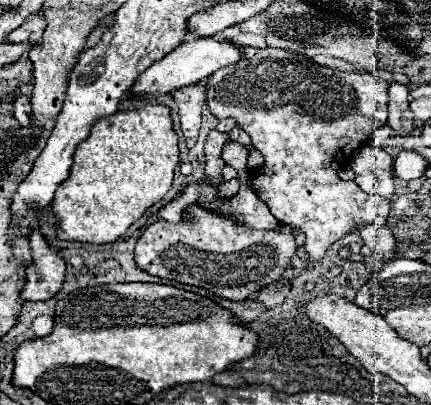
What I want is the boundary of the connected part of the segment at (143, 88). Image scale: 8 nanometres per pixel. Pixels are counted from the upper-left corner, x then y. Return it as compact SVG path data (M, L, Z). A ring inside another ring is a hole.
M188 37L184 41L184 45L176 47L172 53L164 55L160 61L156 61L156 65L148 67L148 71L144 71L140 75L140 81L136 81L132 85L132 93L136 95L164 95L164 93L172 93L180 87L186 85L194 85L202 79L206 79L208 75L212 75L214 71L218 71L220 67L232 65L240 59L240 49L228 41L216 41L214 37Z

